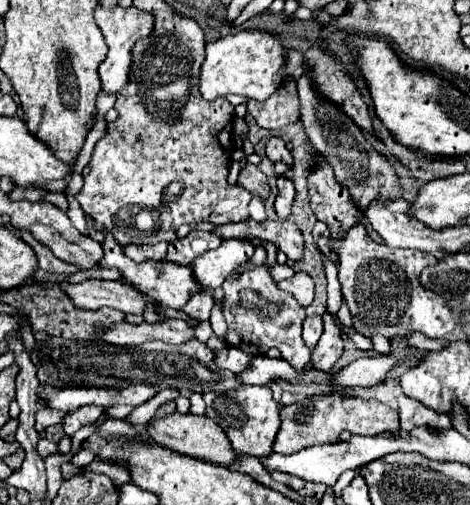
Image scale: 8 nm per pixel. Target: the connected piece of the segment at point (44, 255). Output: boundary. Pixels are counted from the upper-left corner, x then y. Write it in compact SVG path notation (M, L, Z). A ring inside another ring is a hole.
M22 232L20 238L24 238L24 242L28 242L28 244L34 248L34 252L38 254L38 260L40 260L40 268L42 268L42 270L54 272L54 274L74 274L74 272L80 270L76 264L68 264L68 262L56 258L56 256L50 252L50 248L46 248L46 246L40 244L38 240L34 240L34 236L30 236L28 232Z

